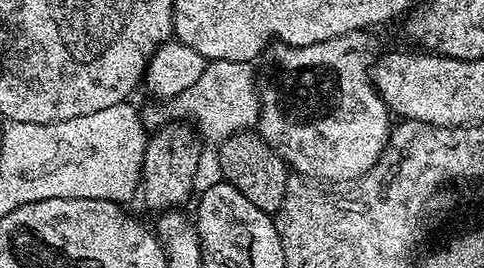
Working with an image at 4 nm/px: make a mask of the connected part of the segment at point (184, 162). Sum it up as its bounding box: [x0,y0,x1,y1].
[140,122,203,214]

